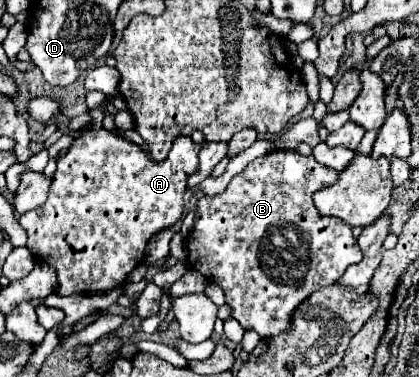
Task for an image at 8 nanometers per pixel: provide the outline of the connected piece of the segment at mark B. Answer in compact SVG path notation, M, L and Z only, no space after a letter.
M272 150L234 176L222 194L202 196L196 202L194 230L188 236L188 266L222 286L226 304L232 306L232 316L242 328L252 328L262 338L288 330L290 316L304 298L334 284L350 264L362 260L360 248L354 248L352 228L340 218L322 216L312 202L312 194L334 184L336 178L338 172L322 166L314 156L302 156L296 150Z

